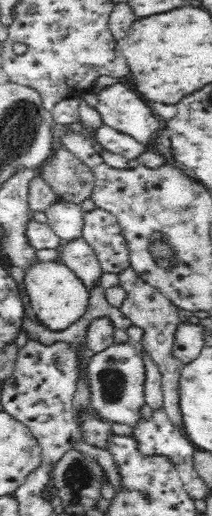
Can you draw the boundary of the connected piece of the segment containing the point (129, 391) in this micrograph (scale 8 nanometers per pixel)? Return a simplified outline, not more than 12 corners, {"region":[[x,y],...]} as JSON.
{"region":[[132,342],[96,351],[93,406],[132,426],[144,405],[144,367]]}

